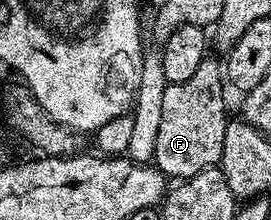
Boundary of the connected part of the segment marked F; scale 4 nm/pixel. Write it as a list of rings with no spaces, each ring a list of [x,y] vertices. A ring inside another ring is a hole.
[[[208,56],[201,60],[190,80],[173,82],[165,88],[153,164],[168,179],[192,178],[197,176],[197,172],[205,172],[205,168],[219,166],[221,148],[225,148],[225,128],[229,121],[223,86],[225,74],[220,59],[218,62],[214,56]]]

